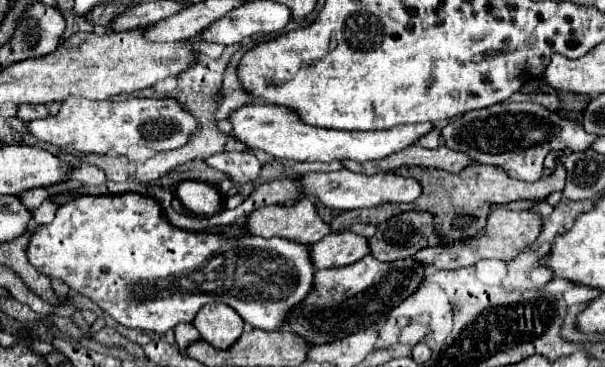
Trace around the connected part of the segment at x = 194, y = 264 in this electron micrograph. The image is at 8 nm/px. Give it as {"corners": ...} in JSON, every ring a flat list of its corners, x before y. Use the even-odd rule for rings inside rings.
{"corners":[[127,192,118,194,118,196,78,196,66,204,62,204,56,210,56,218,50,224,42,224,38,226,28,242,26,248,26,256,28,262,40,272,46,274,48,278,58,278,64,284,70,286,70,290,88,296,90,300,94,300,104,312,108,312,116,322,120,322,122,326,128,328,140,328,140,330,150,330,156,334,164,334,166,330,174,328,178,322,192,322,194,316,198,314,198,310,208,304,208,302,224,302,230,308,234,308,244,322,252,324,254,328,262,328,262,330,280,330,286,322,286,316,290,312,290,308,298,302,302,302,302,298,306,298,306,292,310,292,310,288,314,288,314,268,310,268,310,260,306,260,306,248,302,244,290,244,290,240,266,240,260,236,242,236,240,240,224,240,216,234,204,234,204,232,186,232,180,230,176,226,172,226,162,210,162,206,158,204,158,200,144,196,144,194]]}

